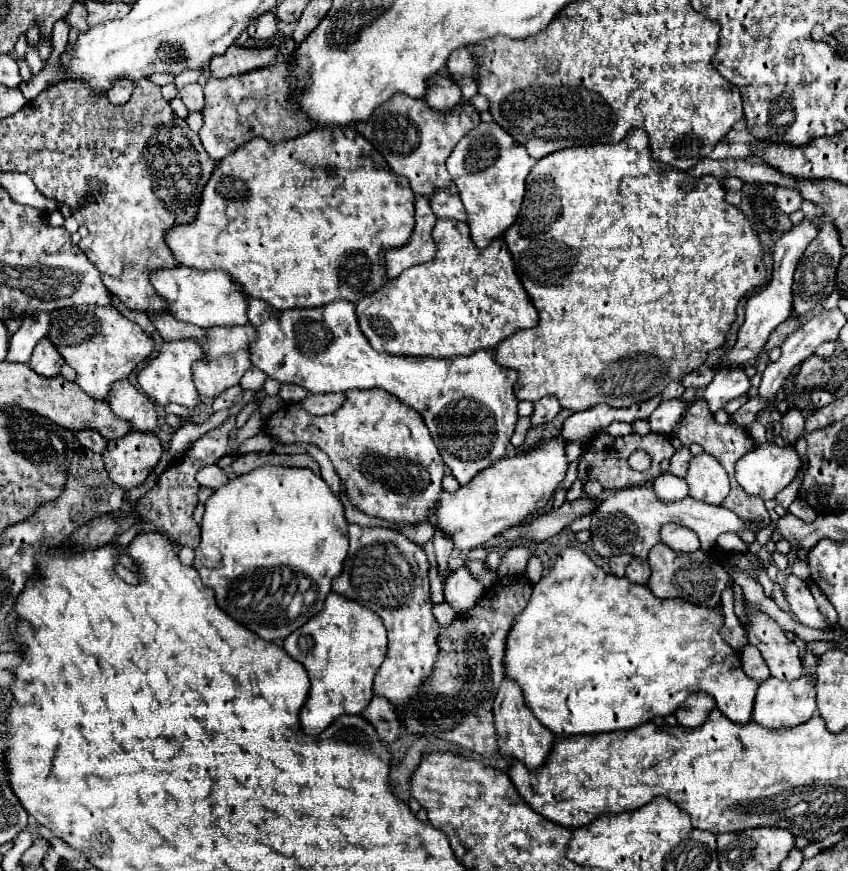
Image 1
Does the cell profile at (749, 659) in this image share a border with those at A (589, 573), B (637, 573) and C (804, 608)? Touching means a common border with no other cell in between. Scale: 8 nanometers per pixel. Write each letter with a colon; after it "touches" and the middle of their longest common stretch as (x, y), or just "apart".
A: touches (745, 672)
B: apart
C: apart

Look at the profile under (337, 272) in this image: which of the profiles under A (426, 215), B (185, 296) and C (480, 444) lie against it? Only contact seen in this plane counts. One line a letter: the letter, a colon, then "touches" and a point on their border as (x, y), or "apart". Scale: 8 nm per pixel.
A: touches (402, 245)
B: touches (221, 271)
C: touches (298, 307)

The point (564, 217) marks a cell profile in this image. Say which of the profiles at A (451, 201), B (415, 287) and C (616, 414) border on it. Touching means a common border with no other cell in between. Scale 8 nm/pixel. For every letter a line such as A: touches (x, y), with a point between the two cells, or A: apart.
A: apart
B: touches (525, 291)
C: touches (616, 406)

